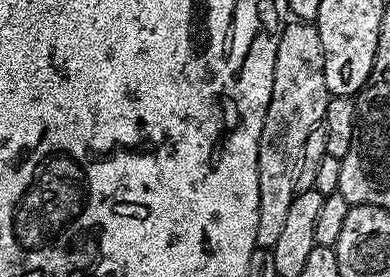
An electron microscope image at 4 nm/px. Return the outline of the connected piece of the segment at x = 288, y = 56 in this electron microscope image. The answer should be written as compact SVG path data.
M291 22L283 25L276 61L274 86L266 110L262 134L258 142L258 230L256 242L261 248L272 249L282 235L290 202L297 194L296 179L304 160L304 147L310 130L321 127L330 93L324 73L322 38L315 23Z

